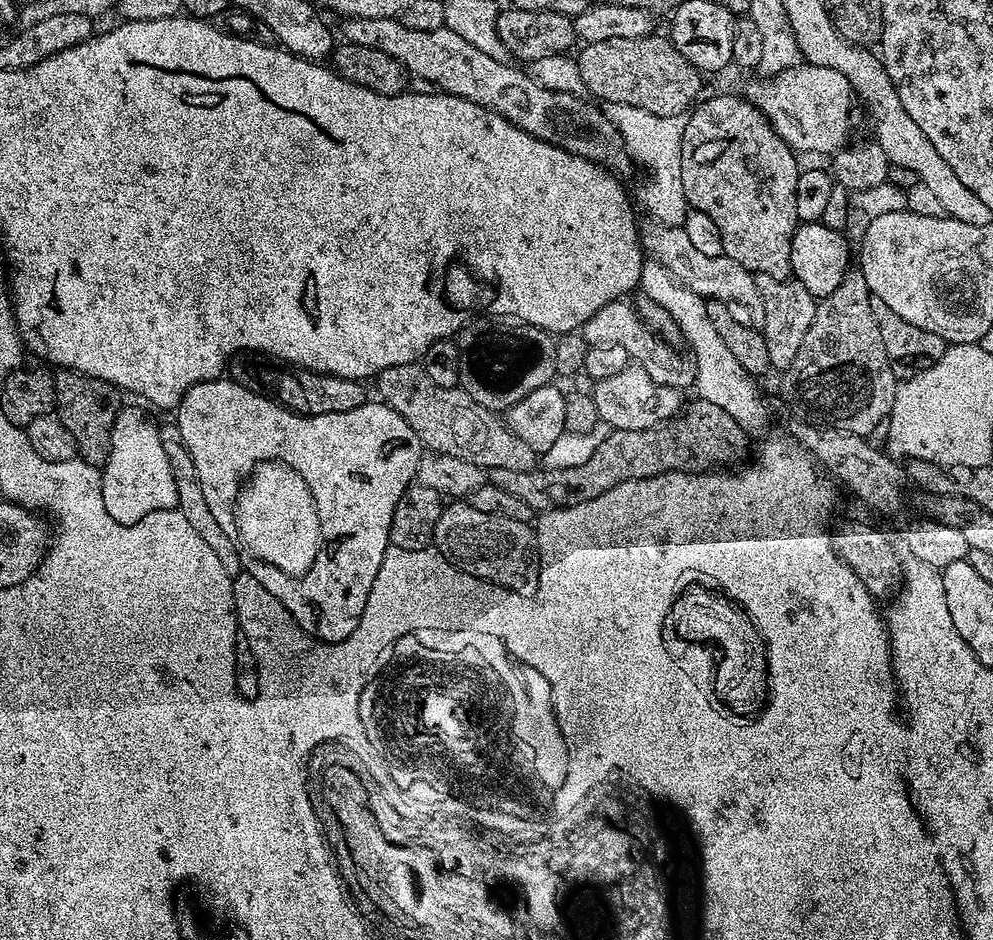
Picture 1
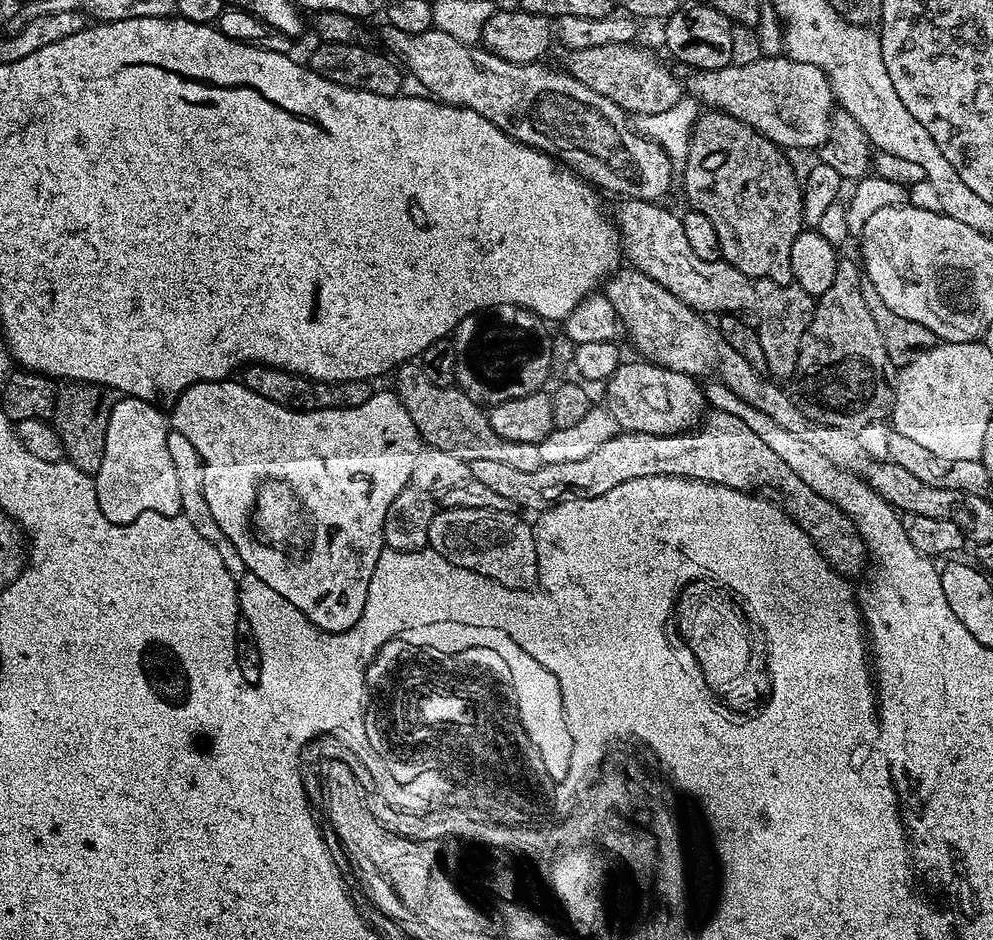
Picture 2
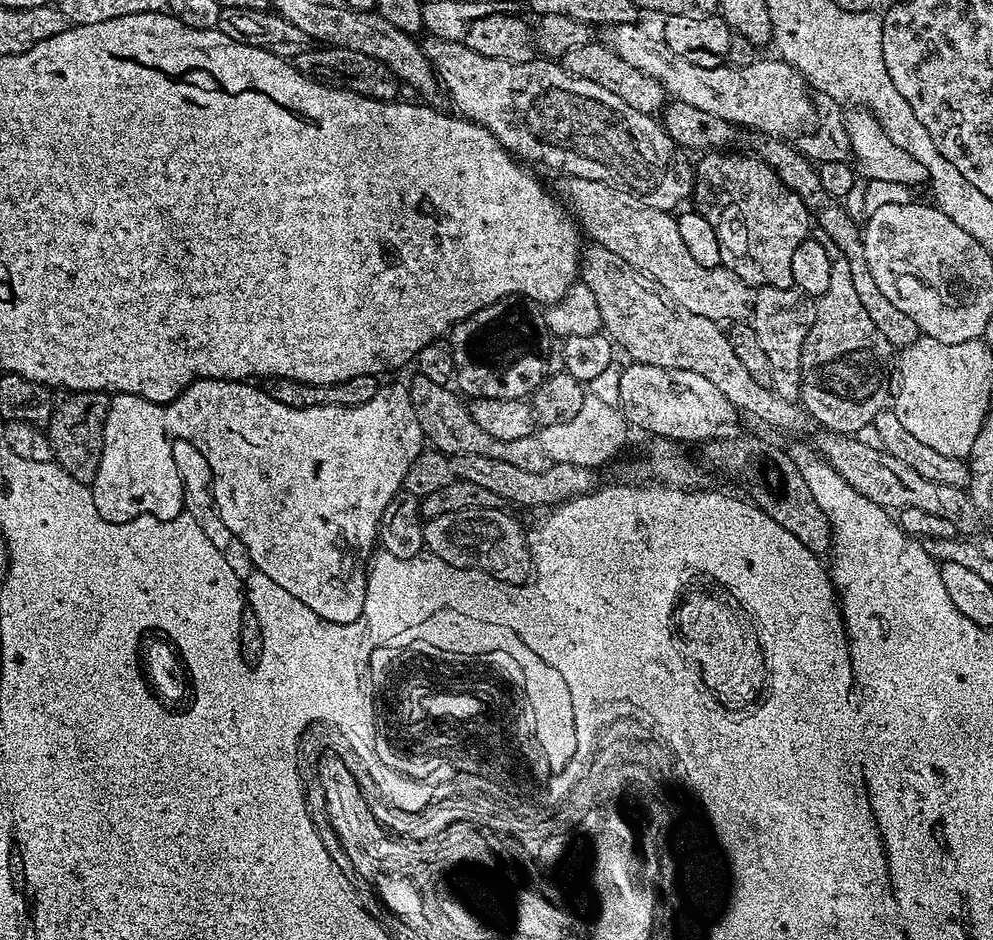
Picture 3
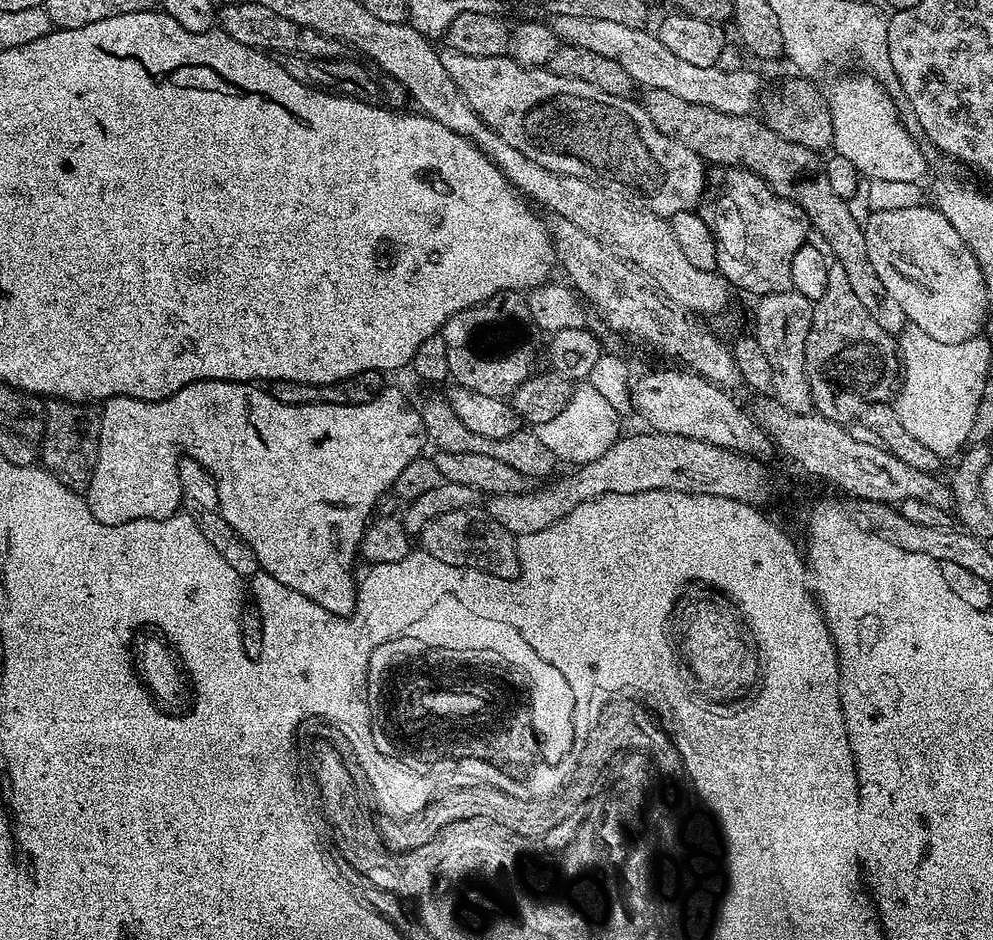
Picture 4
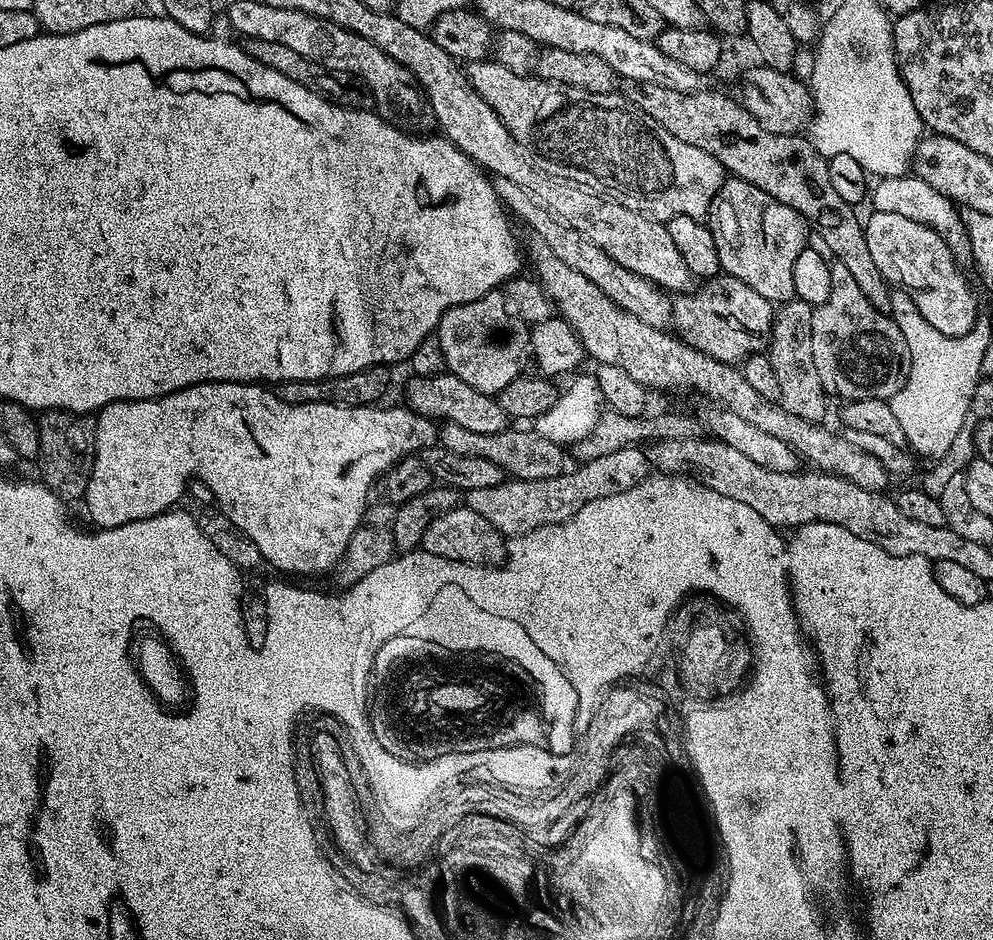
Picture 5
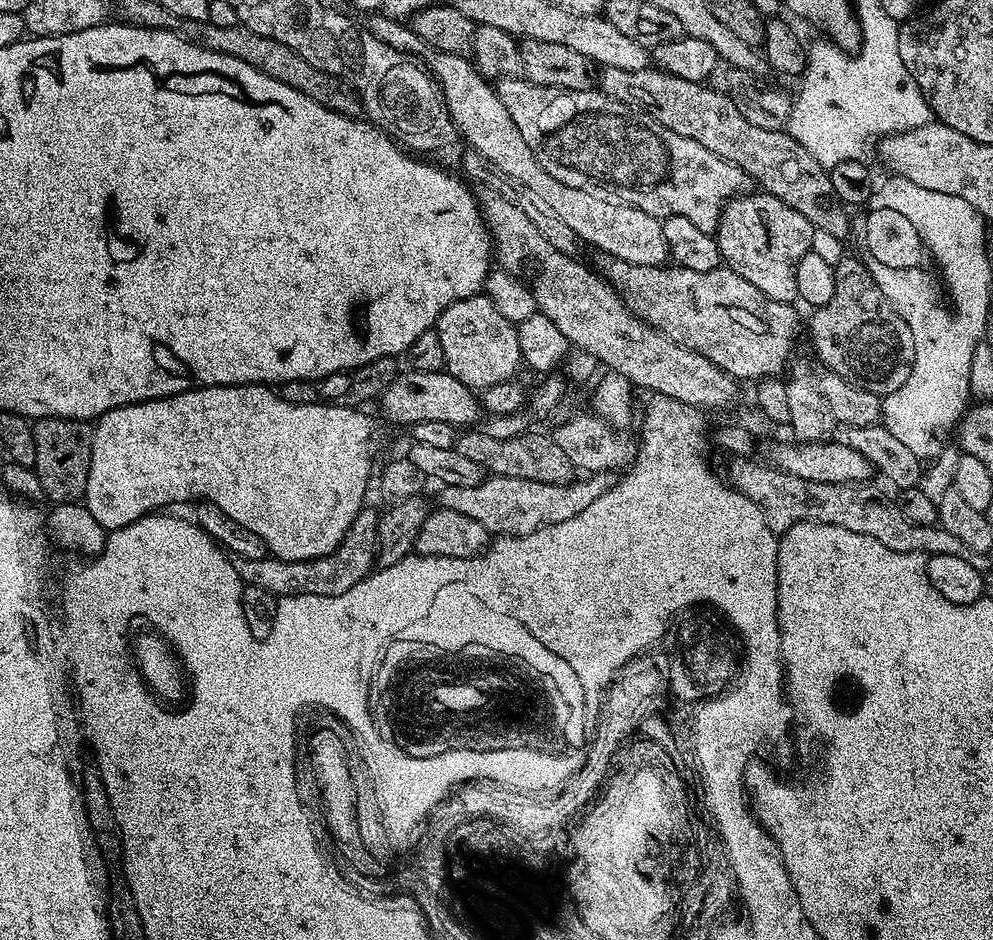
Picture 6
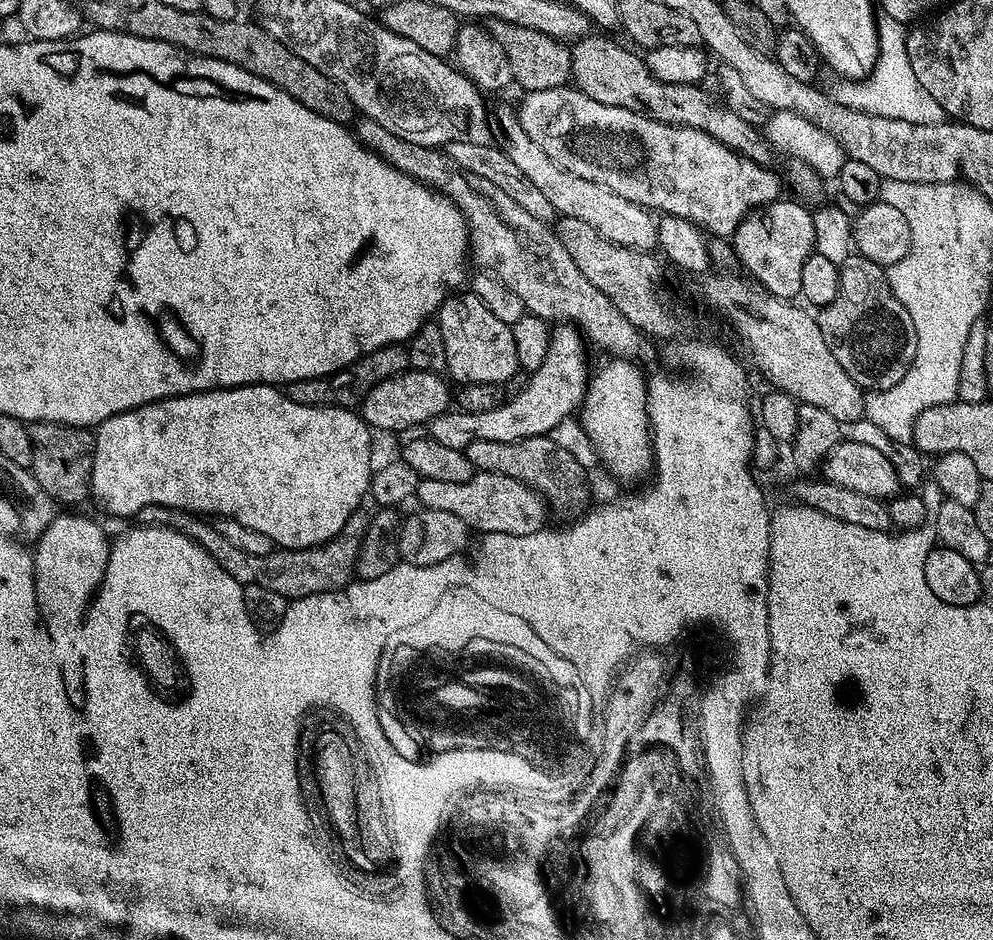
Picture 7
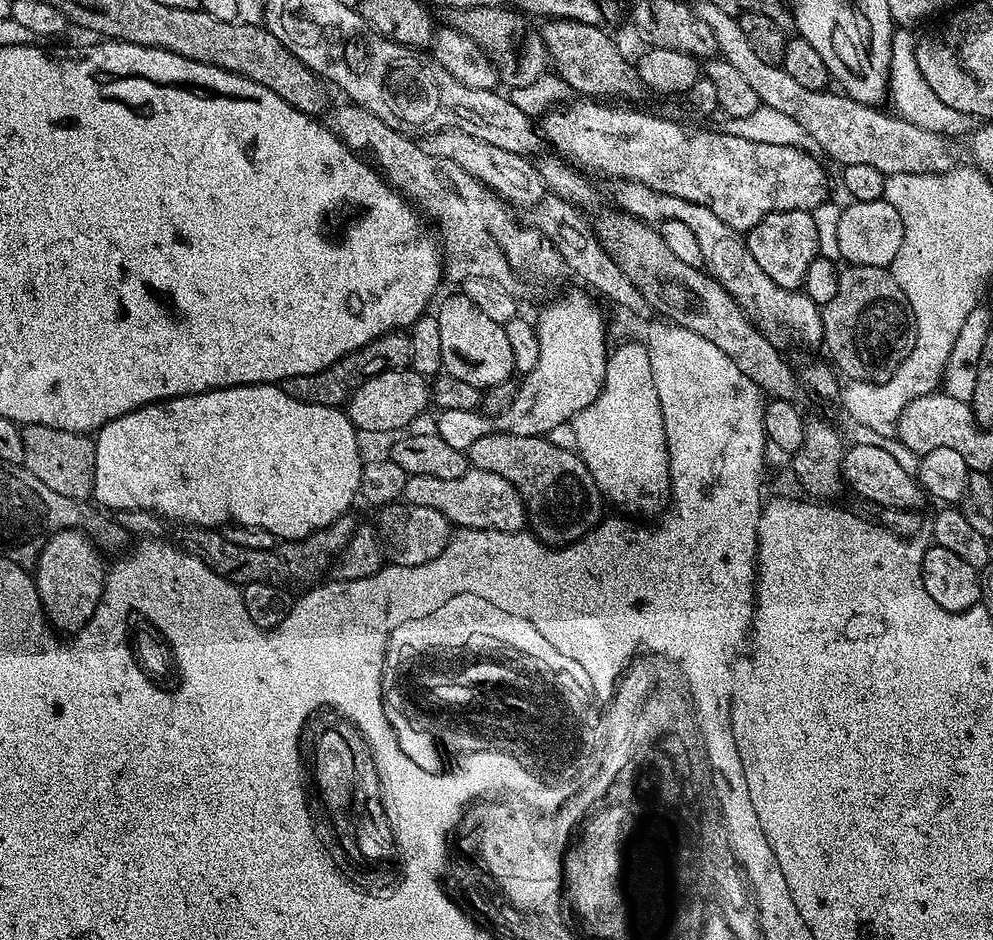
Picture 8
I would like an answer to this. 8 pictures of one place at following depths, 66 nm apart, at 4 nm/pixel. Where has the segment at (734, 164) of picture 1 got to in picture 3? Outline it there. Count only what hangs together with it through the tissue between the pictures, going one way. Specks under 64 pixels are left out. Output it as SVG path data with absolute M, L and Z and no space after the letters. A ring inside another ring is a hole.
M713 150L703 153L695 161L695 211L701 212L706 222L714 226L714 234L718 234L721 265L738 274L742 282L746 282L753 290L766 286L793 287L794 270L790 270L790 266L794 262L794 250L798 250L798 246L809 239L810 209L802 197L784 185L782 178L774 174L766 161L755 154L747 155L743 156L740 150Z

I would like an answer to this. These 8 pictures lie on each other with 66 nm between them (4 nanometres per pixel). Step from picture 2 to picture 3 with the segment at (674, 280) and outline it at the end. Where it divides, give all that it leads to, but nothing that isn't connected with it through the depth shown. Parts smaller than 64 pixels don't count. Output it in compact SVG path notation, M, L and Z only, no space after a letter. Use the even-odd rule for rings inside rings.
M569 176L561 181L559 195L583 235L591 243L600 244L606 250L618 254L618 258L630 262L634 270L654 278L658 286L665 288L670 298L674 298L679 308L690 310L690 314L702 314L702 318L717 322L751 321L756 301L755 291L729 268L707 268L694 262L690 250L686 250L682 242L682 234L678 234L678 222L672 212L650 210L640 204L633 204L627 196L606 186L606 182L594 182L577 176Z

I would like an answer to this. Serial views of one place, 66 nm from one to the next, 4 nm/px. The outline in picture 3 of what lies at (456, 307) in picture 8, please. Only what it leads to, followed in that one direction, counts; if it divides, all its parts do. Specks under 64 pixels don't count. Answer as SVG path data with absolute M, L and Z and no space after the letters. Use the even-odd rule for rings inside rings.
M505 296L503 300L470 314L470 318L458 322L452 329L450 343L454 350L454 366L456 367L454 384L465 397L522 400L531 397L535 388L544 381L549 341L544 340L545 333L539 327L536 329L532 325L535 320L537 323L538 316L537 313L535 316L534 313L528 312L528 307L530 307L529 301L523 296Z

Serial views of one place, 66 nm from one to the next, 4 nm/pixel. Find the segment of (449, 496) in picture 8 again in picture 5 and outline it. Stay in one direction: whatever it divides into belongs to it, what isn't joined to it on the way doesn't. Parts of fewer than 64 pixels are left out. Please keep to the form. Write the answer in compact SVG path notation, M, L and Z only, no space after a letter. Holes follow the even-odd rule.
M640 446L625 447L594 460L583 461L577 472L565 470L560 475L545 480L506 478L498 486L486 486L486 490L470 490L463 493L462 500L466 507L474 510L474 514L486 518L486 522L490 522L490 526L497 528L504 537L521 536L530 530L538 530L538 526L550 526L551 524L566 522L572 516L576 516L578 510L582 510L582 506L586 506L586 502L594 502L598 498L610 498L610 494L622 494L626 490L637 488L650 475L648 456L642 449L644 448Z

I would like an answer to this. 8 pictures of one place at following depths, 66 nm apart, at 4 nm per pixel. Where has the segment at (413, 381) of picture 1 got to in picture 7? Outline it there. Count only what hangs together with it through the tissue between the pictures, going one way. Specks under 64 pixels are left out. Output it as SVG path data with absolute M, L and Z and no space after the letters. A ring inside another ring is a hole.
M551 435L535 436L534 438L522 438L518 442L470 442L470 446L464 449L466 458L470 458L473 469L481 472L493 472L494 474L506 474L518 482L522 482L527 488L532 488L543 496L549 509L560 516L565 516L568 522L575 521L589 511L588 504L588 476L589 473L578 464L573 457L561 446L555 444Z

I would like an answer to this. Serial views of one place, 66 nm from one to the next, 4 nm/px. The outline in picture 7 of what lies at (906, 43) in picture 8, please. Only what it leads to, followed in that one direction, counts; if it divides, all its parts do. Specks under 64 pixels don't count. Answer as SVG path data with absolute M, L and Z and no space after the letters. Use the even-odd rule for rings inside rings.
M883 14L877 15L876 17L876 33L878 34L878 42L880 43L880 49L878 50L878 58L876 59L876 65L874 66L874 70L871 72L869 76L864 77L862 80L844 80L841 83L841 88L834 93L834 99L837 104L844 104L848 108L853 108L854 110L858 110L859 112L865 112L866 114L870 114L871 116L881 116L882 118L898 118L902 122L914 122L915 124L943 124L945 123L946 117L944 111L942 110L942 106L938 106L938 102L934 97L930 95L930 90L926 90L922 86L922 82L918 82L918 78L914 78L914 70L910 66L910 58L906 54L906 38L908 37L908 28L902 22L898 22L894 18L890 18L889 16L885 16Z

